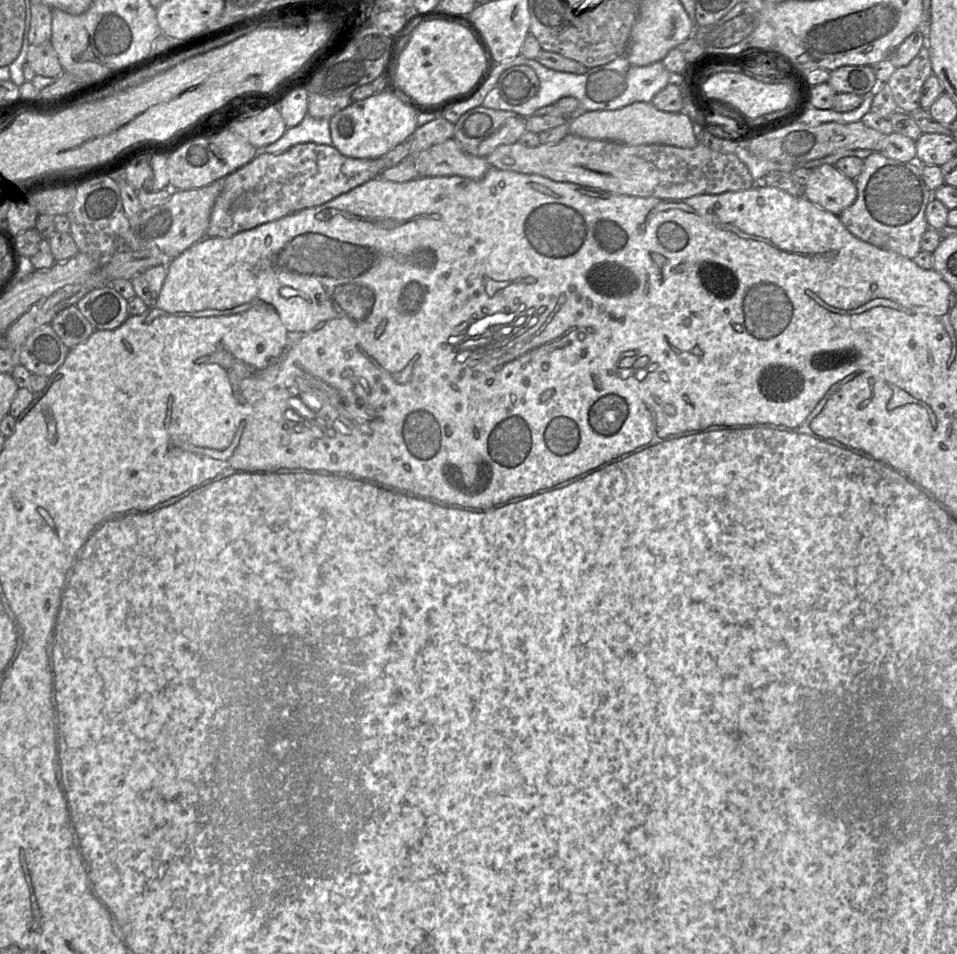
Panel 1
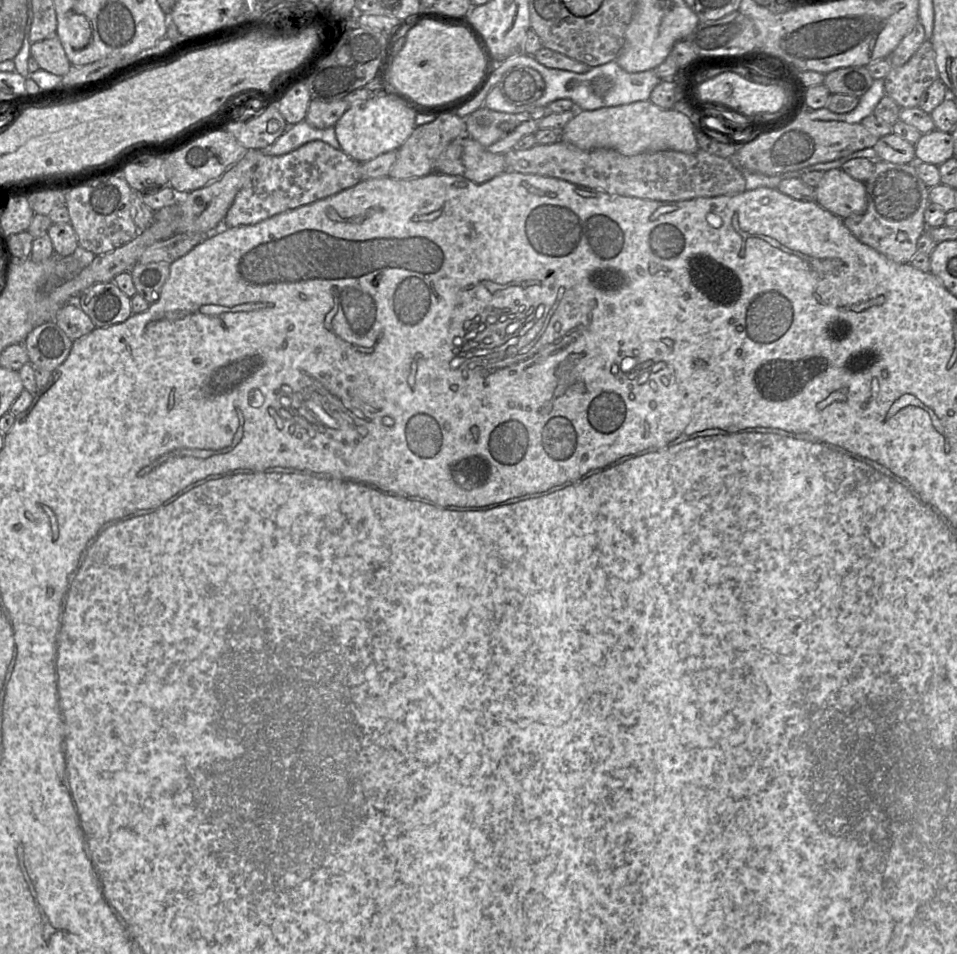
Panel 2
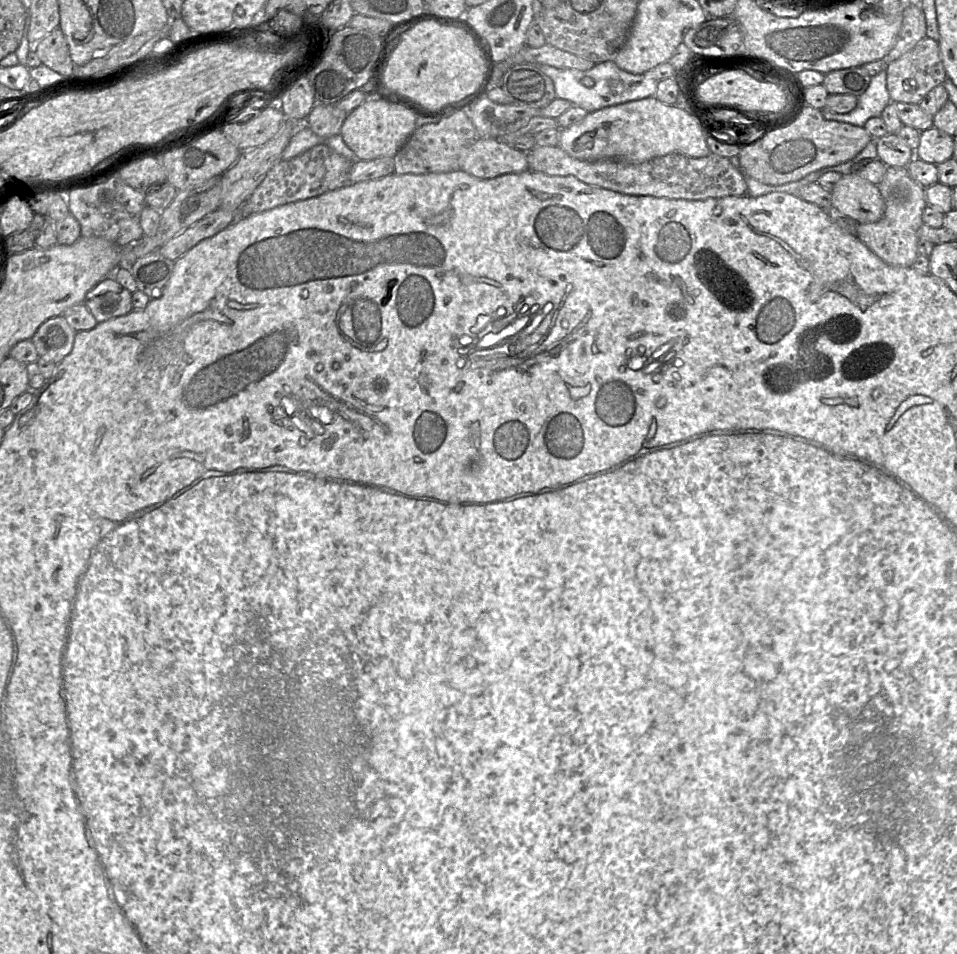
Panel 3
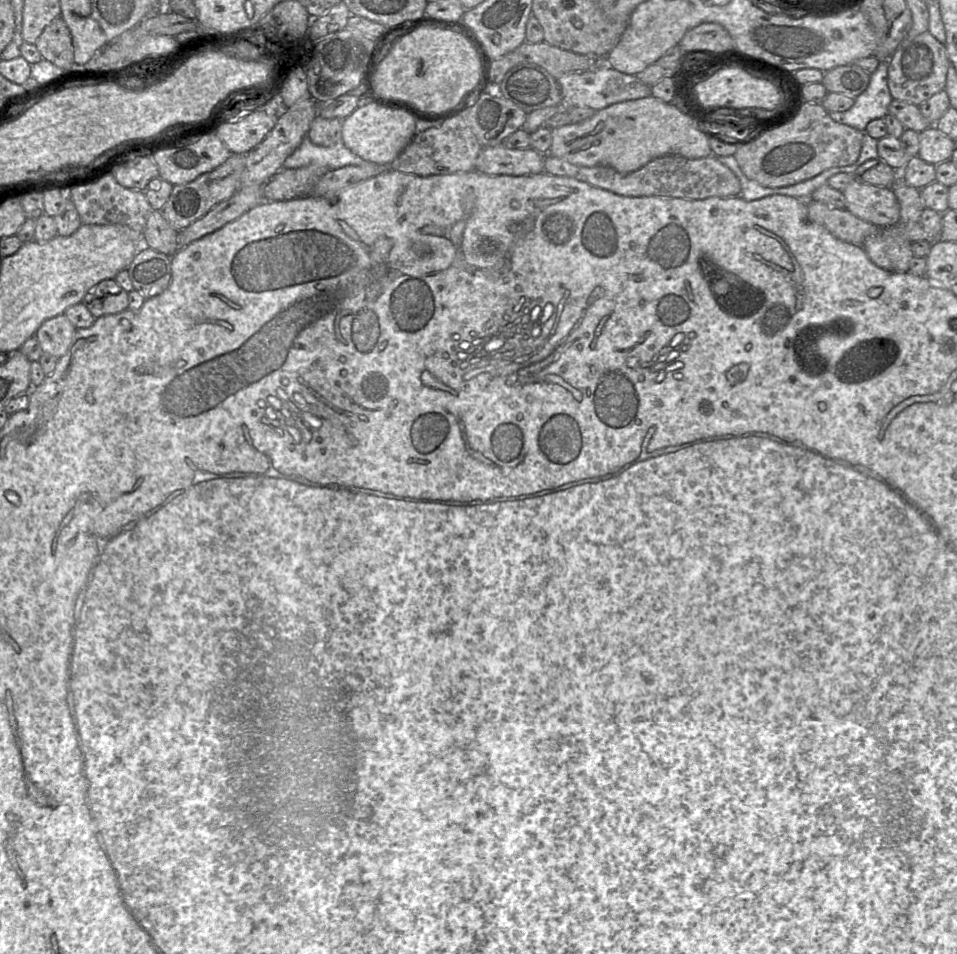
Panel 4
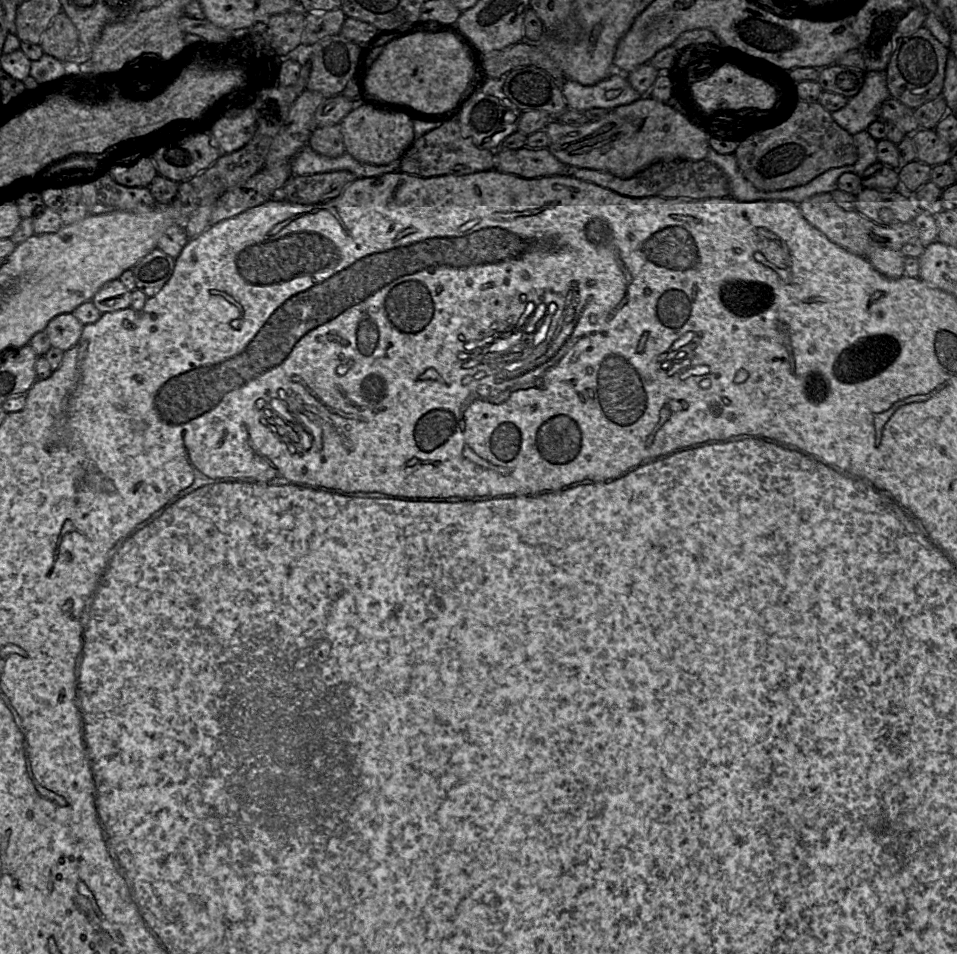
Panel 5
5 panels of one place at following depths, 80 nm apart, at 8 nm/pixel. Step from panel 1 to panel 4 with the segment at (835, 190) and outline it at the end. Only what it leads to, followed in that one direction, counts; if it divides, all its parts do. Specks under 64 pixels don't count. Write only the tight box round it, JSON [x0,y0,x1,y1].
[842,179,900,227]

